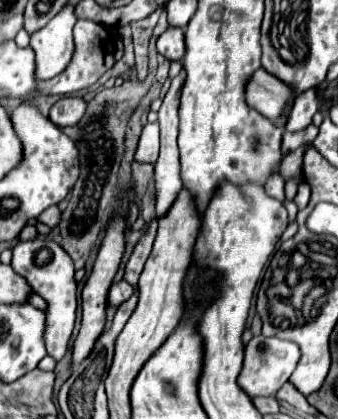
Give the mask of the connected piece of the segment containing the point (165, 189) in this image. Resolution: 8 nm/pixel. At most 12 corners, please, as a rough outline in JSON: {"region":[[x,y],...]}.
{"region":[[185,72],[159,110],[155,162],[155,214],[163,218],[181,190],[177,108]]}

